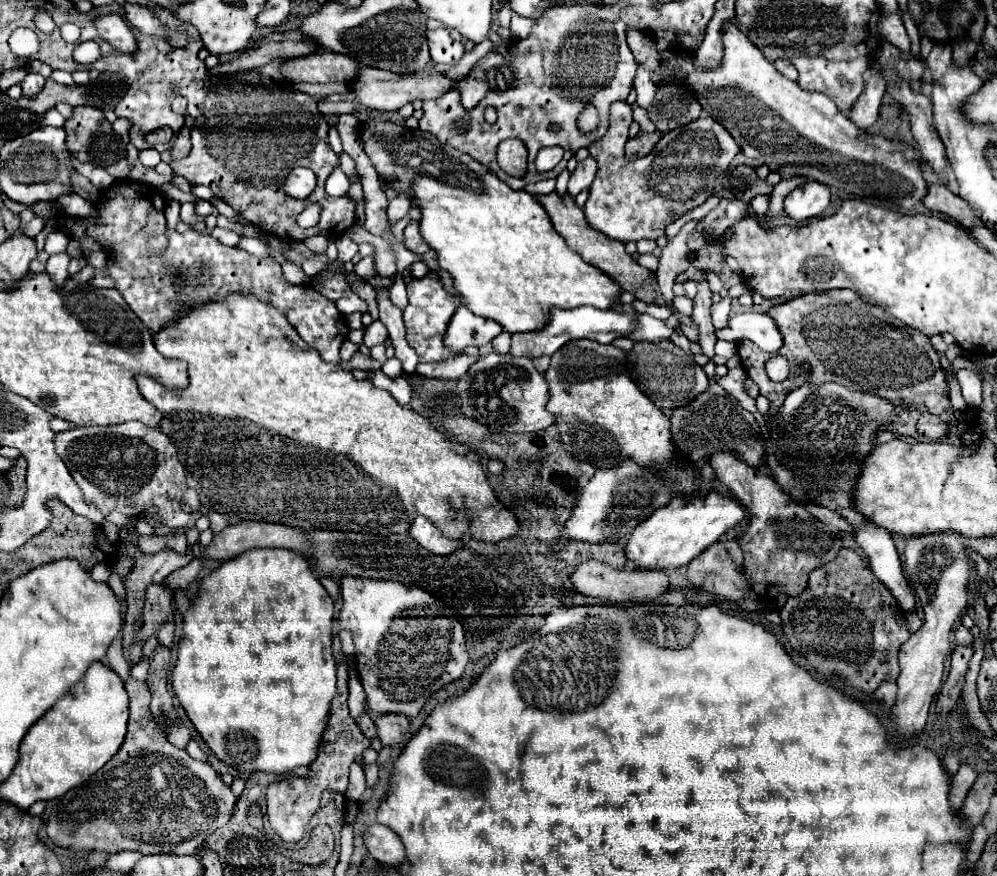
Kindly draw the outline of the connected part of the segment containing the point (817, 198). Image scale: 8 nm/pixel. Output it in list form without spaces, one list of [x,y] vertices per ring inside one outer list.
[[[807,182],[787,196],[787,216],[795,222],[805,222],[823,214],[829,206],[829,188],[819,182]]]

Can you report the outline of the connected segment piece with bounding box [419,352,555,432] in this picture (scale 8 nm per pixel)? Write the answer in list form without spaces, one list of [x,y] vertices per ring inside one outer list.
[[[493,352],[475,362],[459,380],[423,380],[419,392],[429,404],[447,392],[455,392],[461,402],[461,414],[479,420],[495,432],[539,432],[555,424],[555,416],[545,408],[549,400],[547,380],[535,370],[531,358]]]

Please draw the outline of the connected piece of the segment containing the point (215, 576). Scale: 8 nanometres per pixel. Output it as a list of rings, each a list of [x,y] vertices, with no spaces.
[[[283,548],[249,550],[239,554],[237,558],[223,562],[217,570],[213,570],[209,576],[203,578],[199,596],[195,598],[193,606],[187,610],[183,618],[177,664],[173,670],[173,690],[181,706],[185,708],[189,720],[195,724],[197,732],[201,734],[201,738],[209,744],[215,756],[221,758],[227,766],[239,770],[241,774],[249,774],[255,770],[285,774],[295,768],[307,768],[317,756],[323,730],[327,728],[329,706],[335,696],[335,658],[331,652],[331,644],[333,644],[333,600],[325,592],[321,582],[313,576],[309,562],[293,550],[283,550]]]

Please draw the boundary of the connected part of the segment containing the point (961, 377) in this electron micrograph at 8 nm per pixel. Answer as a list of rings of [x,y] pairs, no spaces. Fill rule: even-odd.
[[[967,368],[953,370],[953,376],[957,378],[957,382],[961,386],[965,404],[979,408],[981,406],[981,378],[973,370],[967,370]]]

